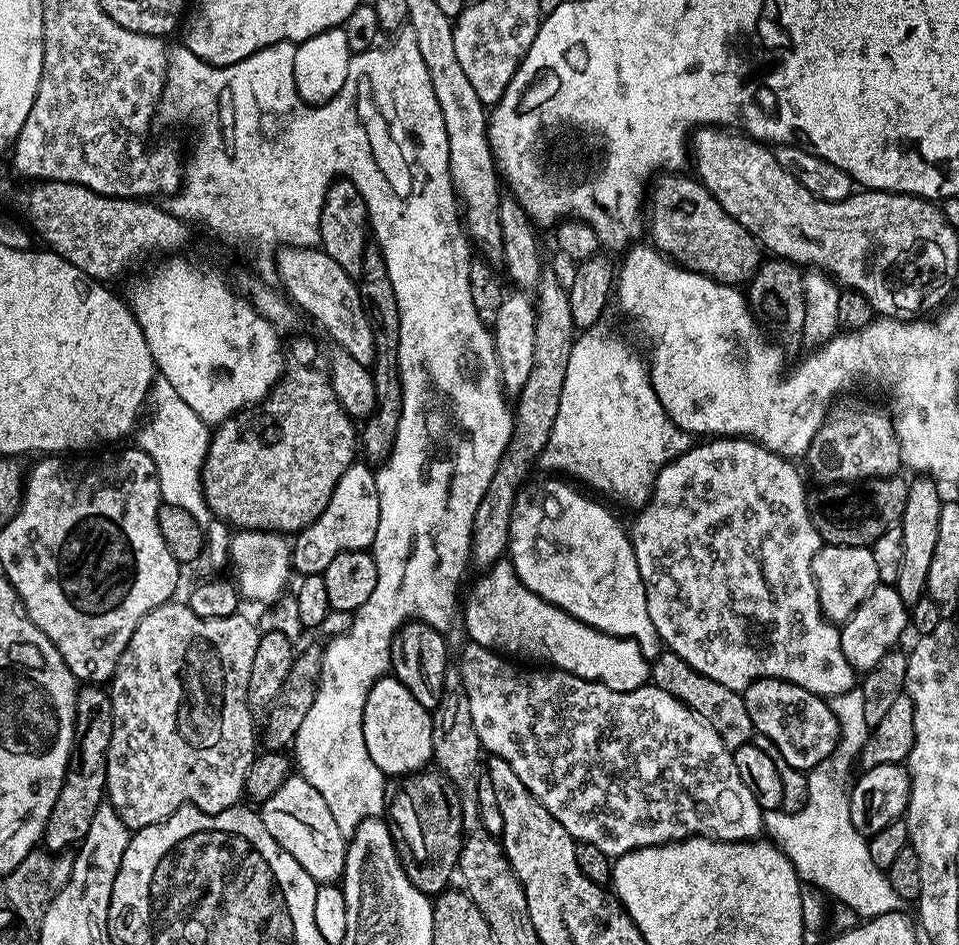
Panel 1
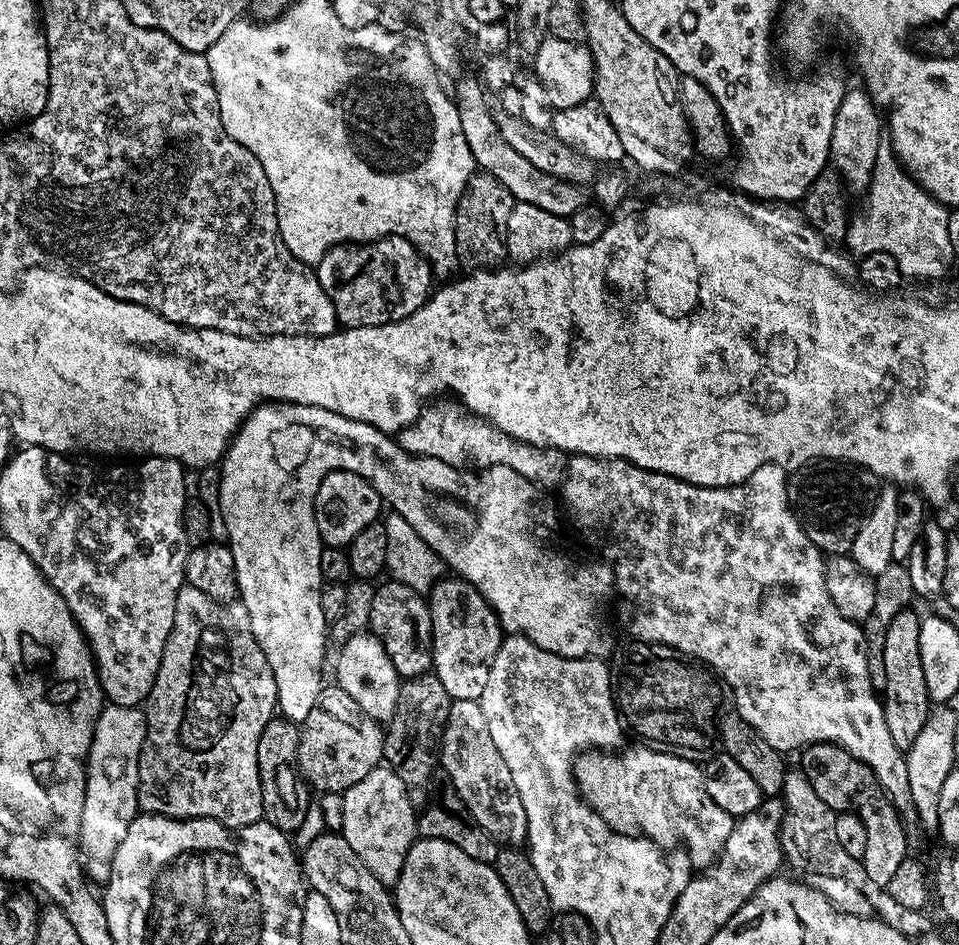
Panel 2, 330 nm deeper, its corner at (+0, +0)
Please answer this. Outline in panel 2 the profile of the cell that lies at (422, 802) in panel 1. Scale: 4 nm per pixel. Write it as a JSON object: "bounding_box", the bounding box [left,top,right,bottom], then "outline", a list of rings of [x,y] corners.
{"bounding_box":[384,671,452,790],"outline":[[[431,671],[423,672],[421,676],[407,677],[400,685],[398,706],[386,722],[384,760],[410,790],[422,787],[431,778],[432,767],[437,767],[438,741],[444,732],[452,701],[440,679]]]}

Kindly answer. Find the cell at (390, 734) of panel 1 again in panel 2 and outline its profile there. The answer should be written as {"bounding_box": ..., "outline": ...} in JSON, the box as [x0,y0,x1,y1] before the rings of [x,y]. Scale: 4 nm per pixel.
{"bounding_box":[335,630,402,722],"outline":[[[365,630],[341,643],[338,649],[340,653],[336,656],[335,683],[342,690],[346,690],[346,694],[350,694],[350,698],[354,698],[354,702],[358,702],[358,706],[362,706],[366,714],[370,714],[370,718],[387,722],[398,706],[402,678],[390,662],[382,642],[371,631]]]}

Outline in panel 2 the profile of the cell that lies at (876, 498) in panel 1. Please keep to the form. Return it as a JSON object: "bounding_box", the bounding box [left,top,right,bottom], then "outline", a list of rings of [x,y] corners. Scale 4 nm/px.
{"bounding_box":[788,460,878,556],"outline":[[[821,460],[795,469],[788,476],[788,503],[806,538],[828,556],[851,553],[854,538],[876,500],[878,477],[869,468],[839,460]]]}

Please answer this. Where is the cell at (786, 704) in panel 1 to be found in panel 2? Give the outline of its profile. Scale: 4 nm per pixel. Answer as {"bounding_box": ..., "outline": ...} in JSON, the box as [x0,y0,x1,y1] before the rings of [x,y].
{"bounding_box":[799,744,910,888],"outline":[[[814,744],[811,748],[803,749],[799,756],[799,767],[810,782],[810,786],[814,786],[818,798],[826,802],[826,806],[834,810],[849,808],[850,811],[856,812],[861,826],[864,827],[862,859],[866,878],[878,882],[880,888],[887,888],[890,878],[898,871],[899,864],[910,856],[908,835],[904,832],[904,824],[900,821],[896,807],[877,787],[872,771],[846,749],[838,748],[835,744]]]}

